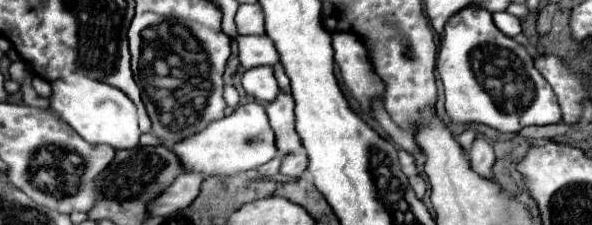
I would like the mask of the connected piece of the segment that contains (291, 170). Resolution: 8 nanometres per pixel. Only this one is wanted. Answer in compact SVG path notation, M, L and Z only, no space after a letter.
M299 150L299 154L285 154L281 158L281 174L301 178L303 172L307 170L307 154L305 150Z

